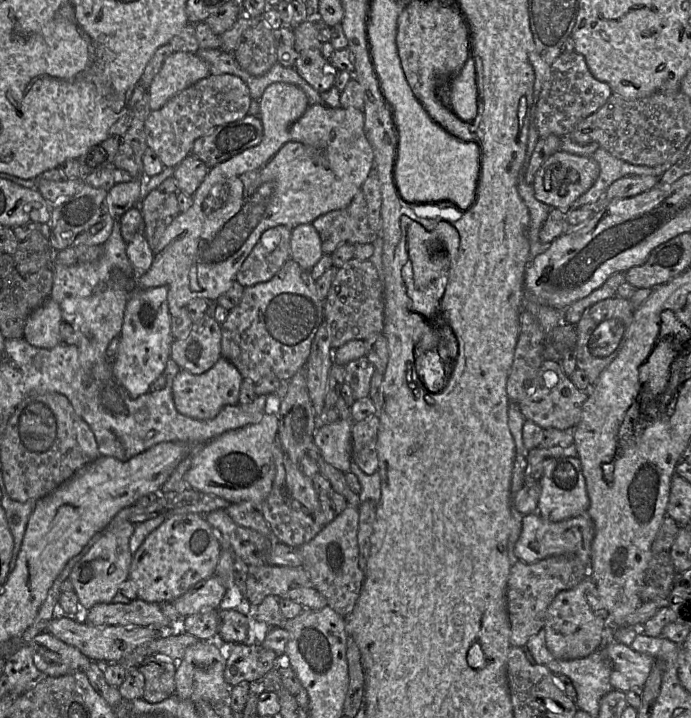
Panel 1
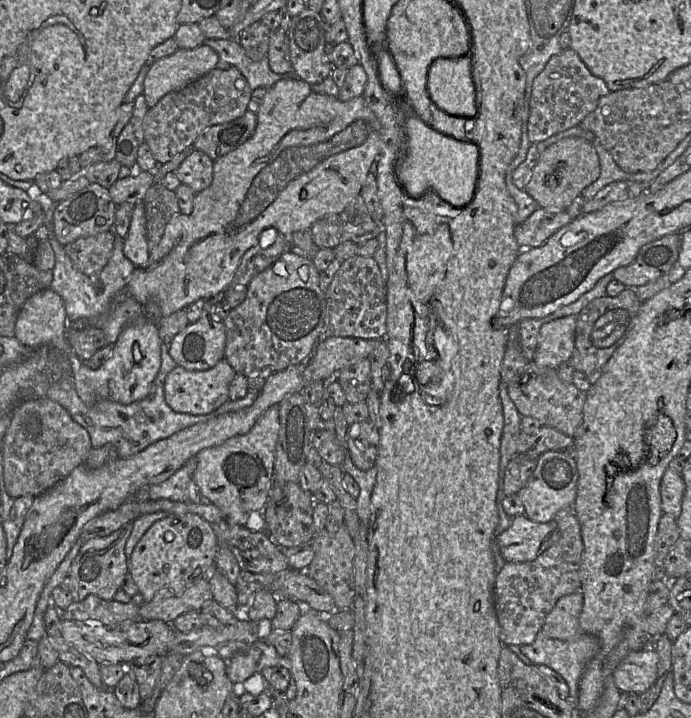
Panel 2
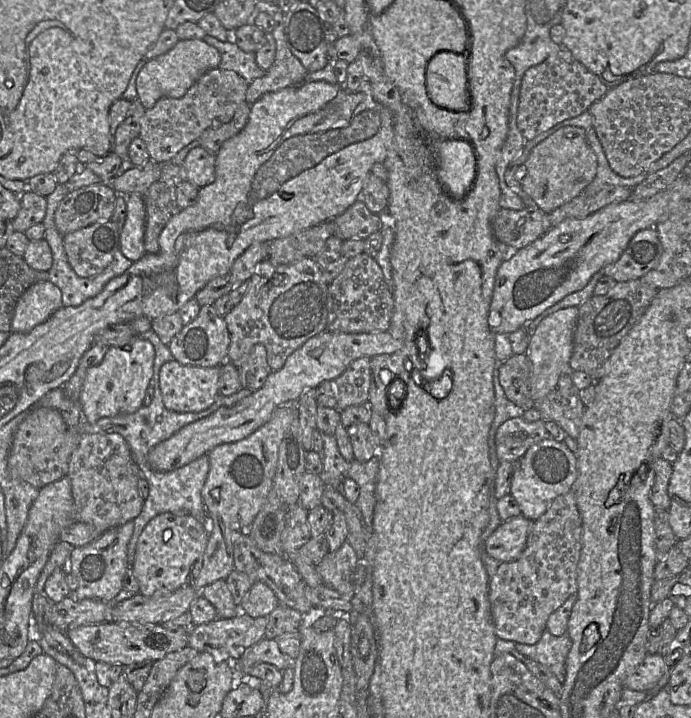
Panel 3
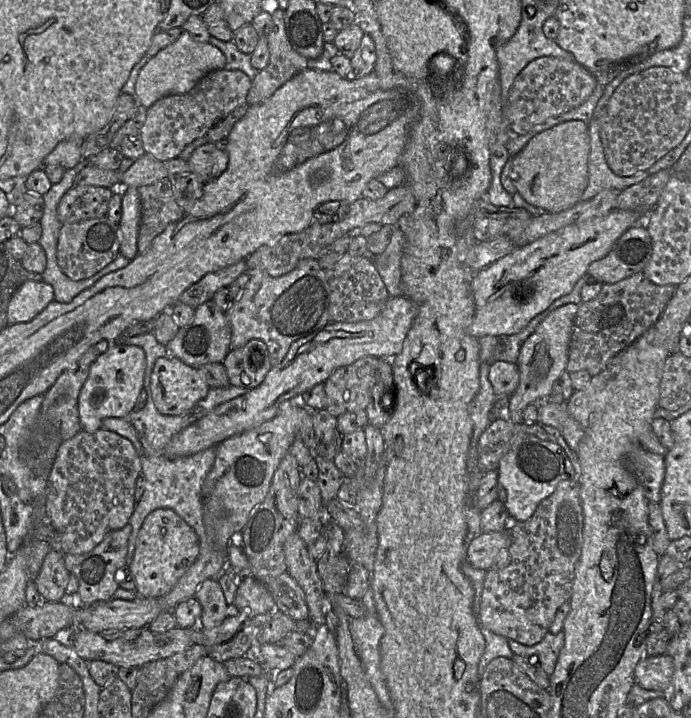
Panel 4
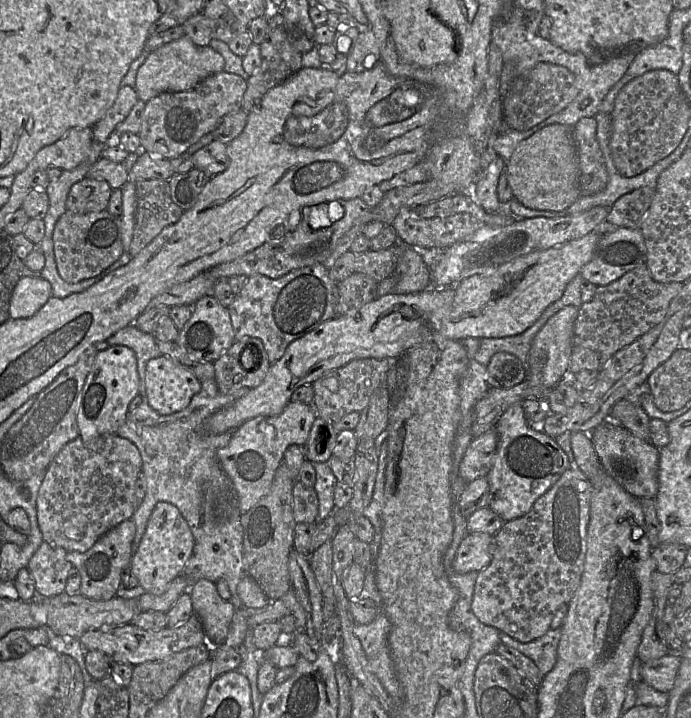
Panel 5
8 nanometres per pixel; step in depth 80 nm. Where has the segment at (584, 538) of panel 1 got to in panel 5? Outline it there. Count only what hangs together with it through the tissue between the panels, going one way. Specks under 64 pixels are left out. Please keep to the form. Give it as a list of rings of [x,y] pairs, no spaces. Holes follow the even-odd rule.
[[[486,533],[467,534],[457,548],[451,571],[463,574],[484,569],[492,558],[492,542],[493,536]]]

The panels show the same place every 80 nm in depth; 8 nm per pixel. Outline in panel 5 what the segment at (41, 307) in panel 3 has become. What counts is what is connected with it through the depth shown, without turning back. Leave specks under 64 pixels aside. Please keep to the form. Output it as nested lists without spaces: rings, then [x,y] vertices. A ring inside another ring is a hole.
[[[23,277],[10,299],[9,317],[24,319],[34,316],[52,296],[50,283],[41,277]]]

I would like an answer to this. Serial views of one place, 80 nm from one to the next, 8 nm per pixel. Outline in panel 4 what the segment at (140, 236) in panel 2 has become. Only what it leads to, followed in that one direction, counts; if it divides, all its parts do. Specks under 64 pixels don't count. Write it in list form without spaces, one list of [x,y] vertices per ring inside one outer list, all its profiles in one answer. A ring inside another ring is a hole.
[[[136,187],[122,189],[122,217],[119,222],[120,254],[129,260],[139,253],[137,249],[138,232],[141,221],[141,202]]]

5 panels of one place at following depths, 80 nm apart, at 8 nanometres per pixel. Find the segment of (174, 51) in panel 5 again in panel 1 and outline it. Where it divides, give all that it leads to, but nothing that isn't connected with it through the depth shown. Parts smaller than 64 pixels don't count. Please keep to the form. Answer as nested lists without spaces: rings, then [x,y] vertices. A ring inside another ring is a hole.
[[[173,52],[149,85],[150,109],[160,109],[173,96],[209,75],[208,63],[195,53]]]

